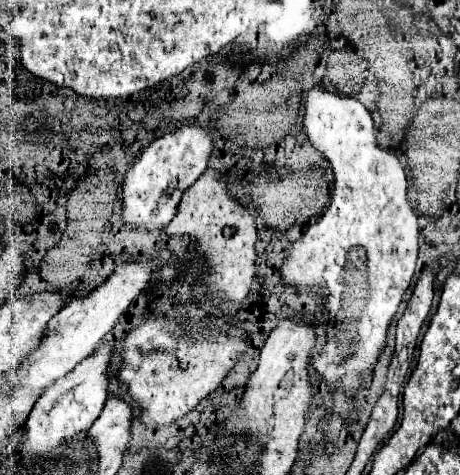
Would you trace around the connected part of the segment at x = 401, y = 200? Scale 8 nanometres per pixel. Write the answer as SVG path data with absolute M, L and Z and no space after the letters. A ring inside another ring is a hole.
M314 82L310 86L310 90L304 92L304 122L302 122L302 132L308 138L308 142L314 146L314 150L318 150L328 160L328 164L332 168L332 174L334 174L334 182L330 186L330 204L328 204L328 208L322 212L322 216L320 216L318 222L314 222L310 228L304 230L302 238L298 238L296 242L292 242L292 246L288 250L288 256L284 258L284 264L280 268L280 274L282 274L282 284L284 286L294 286L298 290L298 294L306 294L308 290L314 290L314 294L322 300L326 312L330 314L330 320L326 320L326 344L324 344L324 348L318 354L312 356L310 364L318 372L318 376L330 386L330 390L336 390L336 384L340 384L344 388L346 398L352 398L354 400L358 396L358 388L362 386L364 376L368 376L374 370L378 358L382 356L382 352L386 348L386 332L388 332L390 320L394 318L394 314L396 314L396 310L398 310L398 306L402 302L402 296L404 296L406 288L410 286L410 280L412 280L412 274L414 274L414 266L416 266L416 258L418 258L418 216L414 214L414 210L408 204L408 196L406 196L408 182L406 182L406 174L404 174L402 164L398 162L398 158L394 154L386 154L384 150L380 150L376 146L372 116L370 116L370 112L356 98L346 98L346 96L336 94L336 92L328 92L322 86L322 82Z

